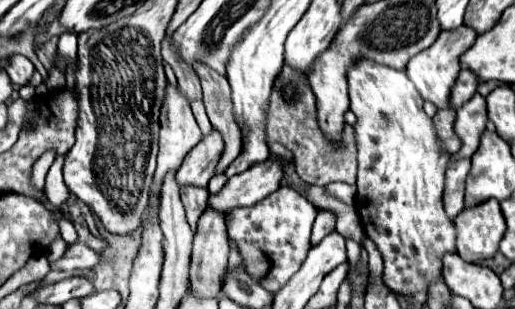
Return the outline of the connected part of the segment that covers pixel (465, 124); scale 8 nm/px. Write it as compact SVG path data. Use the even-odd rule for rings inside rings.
M475 94L467 104L457 108L457 118L455 118L455 134L461 140L461 150L451 156L449 164L461 160L461 158L471 158L473 152L479 146L479 136L485 130L487 122L487 106L481 94Z

